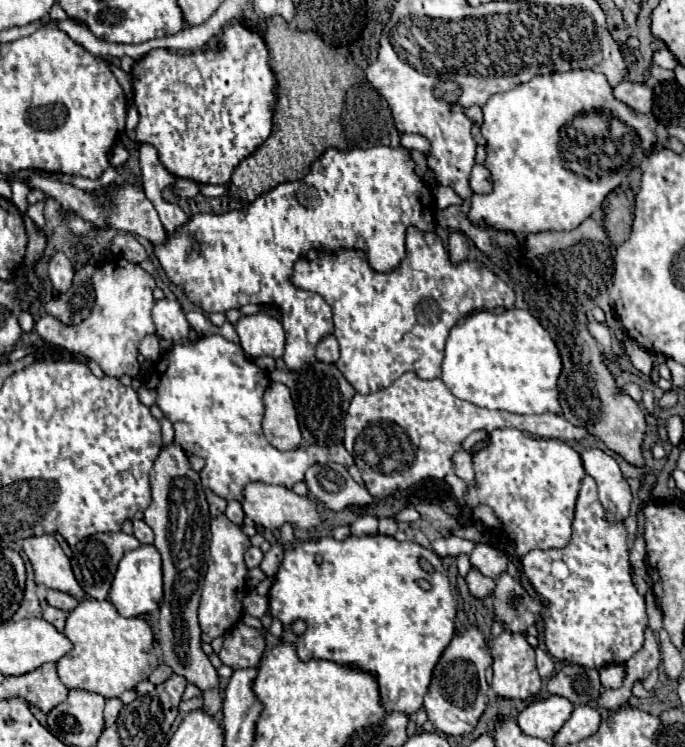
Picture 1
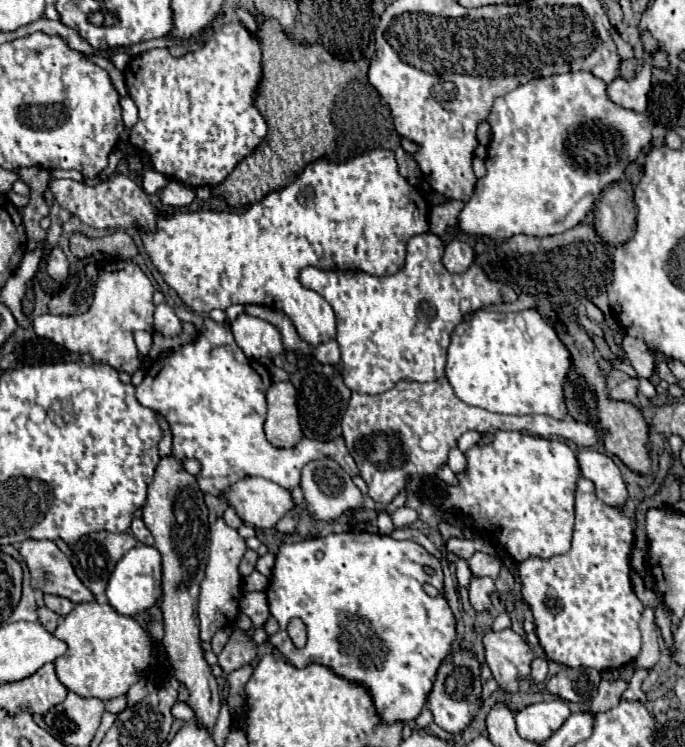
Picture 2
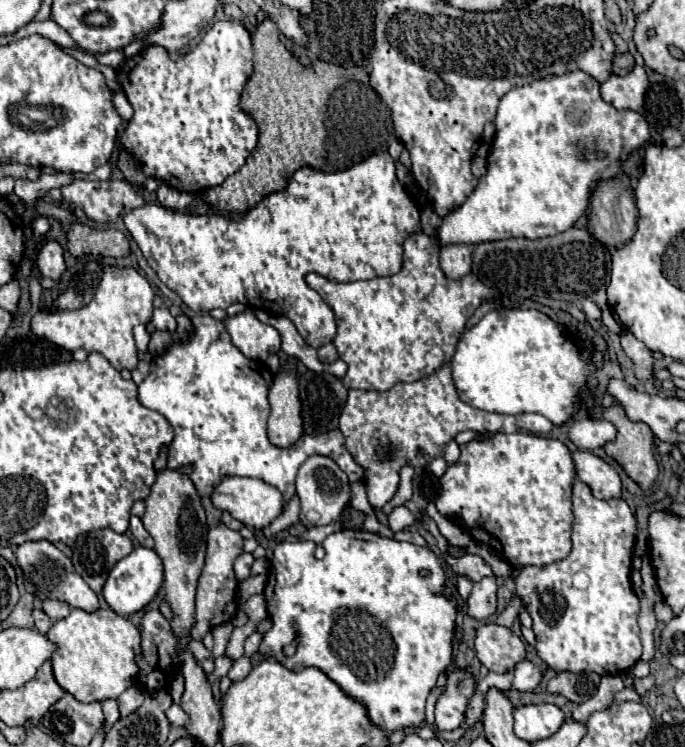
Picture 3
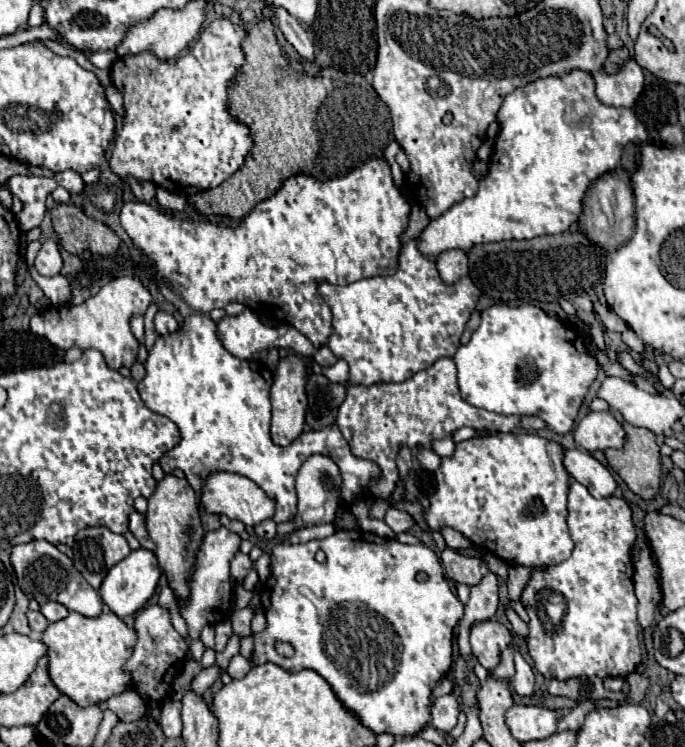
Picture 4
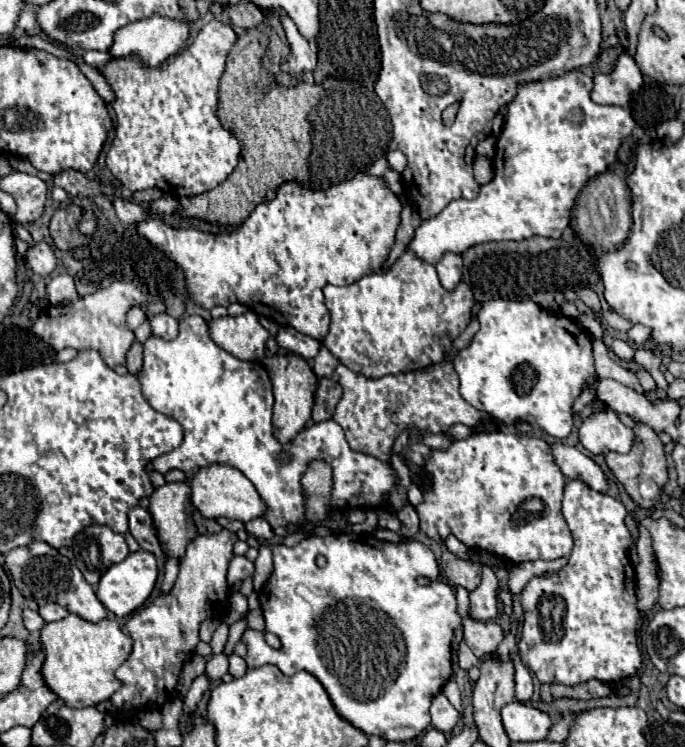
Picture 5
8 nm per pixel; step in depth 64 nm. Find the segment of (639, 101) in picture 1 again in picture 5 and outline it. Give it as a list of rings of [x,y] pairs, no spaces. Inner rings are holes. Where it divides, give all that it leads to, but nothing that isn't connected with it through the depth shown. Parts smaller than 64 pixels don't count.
[[[622,54],[618,58],[616,68],[610,74],[596,74],[594,76],[594,90],[592,100],[596,104],[616,104],[628,106],[634,92],[642,88],[642,72],[636,66],[634,58]]]

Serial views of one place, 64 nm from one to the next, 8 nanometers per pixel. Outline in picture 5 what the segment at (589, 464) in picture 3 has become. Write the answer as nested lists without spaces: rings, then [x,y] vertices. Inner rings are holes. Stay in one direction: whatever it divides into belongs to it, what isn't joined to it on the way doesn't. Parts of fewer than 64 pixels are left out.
[[[552,444],[552,452],[556,458],[556,464],[560,466],[566,478],[580,480],[596,492],[606,492],[610,488],[608,478],[602,472],[602,468],[592,458],[582,454],[580,450],[572,446],[564,446],[564,444]]]

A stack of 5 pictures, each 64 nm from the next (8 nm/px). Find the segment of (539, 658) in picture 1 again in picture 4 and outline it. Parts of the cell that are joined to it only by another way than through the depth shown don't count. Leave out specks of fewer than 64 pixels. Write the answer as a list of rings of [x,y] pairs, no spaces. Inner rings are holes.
[[[520,652],[514,654],[514,664],[516,664],[516,676],[512,680],[512,686],[520,696],[530,696],[534,692],[534,670],[522,658]]]

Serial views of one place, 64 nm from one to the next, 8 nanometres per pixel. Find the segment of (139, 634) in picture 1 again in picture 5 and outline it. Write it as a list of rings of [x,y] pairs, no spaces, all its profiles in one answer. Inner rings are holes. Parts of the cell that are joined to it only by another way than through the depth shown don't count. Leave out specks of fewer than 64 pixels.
[[[68,614],[64,620],[50,622],[40,632],[42,648],[46,654],[42,676],[52,692],[58,694],[72,708],[96,706],[122,686],[116,680],[116,668],[126,662],[132,652],[132,638],[122,630],[120,622],[104,618],[100,622],[88,622],[76,614]]]

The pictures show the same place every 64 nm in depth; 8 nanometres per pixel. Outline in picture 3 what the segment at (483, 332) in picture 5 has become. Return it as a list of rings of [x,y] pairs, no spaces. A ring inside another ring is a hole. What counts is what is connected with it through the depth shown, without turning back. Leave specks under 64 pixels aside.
[[[492,310],[476,326],[464,328],[454,356],[450,360],[452,380],[462,402],[498,414],[536,412],[552,420],[556,426],[566,424],[576,412],[576,396],[584,382],[594,372],[594,366],[584,362],[580,350],[566,338],[558,326],[538,310]]]

